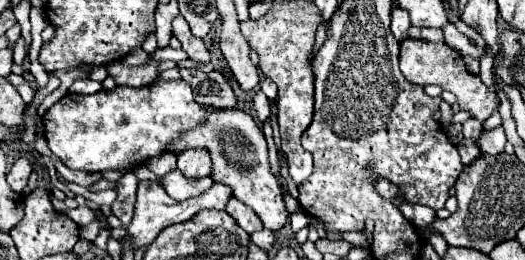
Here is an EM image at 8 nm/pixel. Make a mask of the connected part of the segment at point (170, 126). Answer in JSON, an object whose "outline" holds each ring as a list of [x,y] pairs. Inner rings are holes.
{"outline":[[[156,80],[144,88],[128,88],[116,86],[114,90],[102,90],[96,94],[66,94],[58,100],[44,116],[44,136],[52,154],[70,170],[84,170],[84,172],[106,172],[106,170],[134,170],[142,162],[152,156],[164,152],[180,152],[184,146],[208,146],[212,158],[212,180],[220,178],[220,182],[228,182],[232,186],[234,196],[250,206],[258,218],[262,220],[264,228],[276,232],[286,226],[288,210],[282,200],[282,190],[274,174],[268,166],[268,152],[266,140],[254,118],[242,110],[220,110],[220,112],[204,112],[200,104],[194,102],[192,90],[184,80],[162,82]]]}

